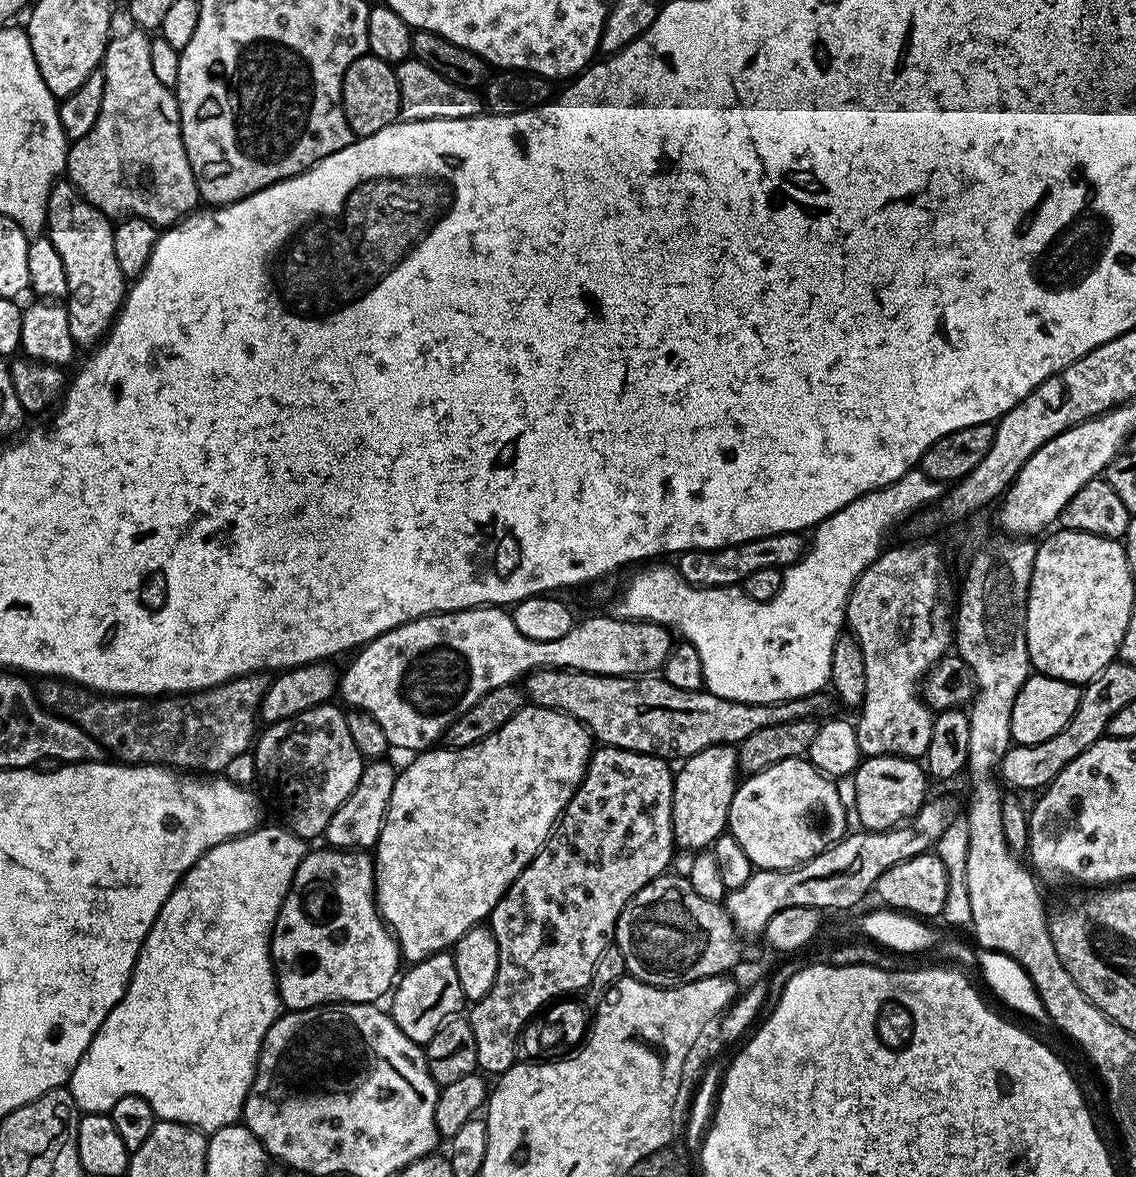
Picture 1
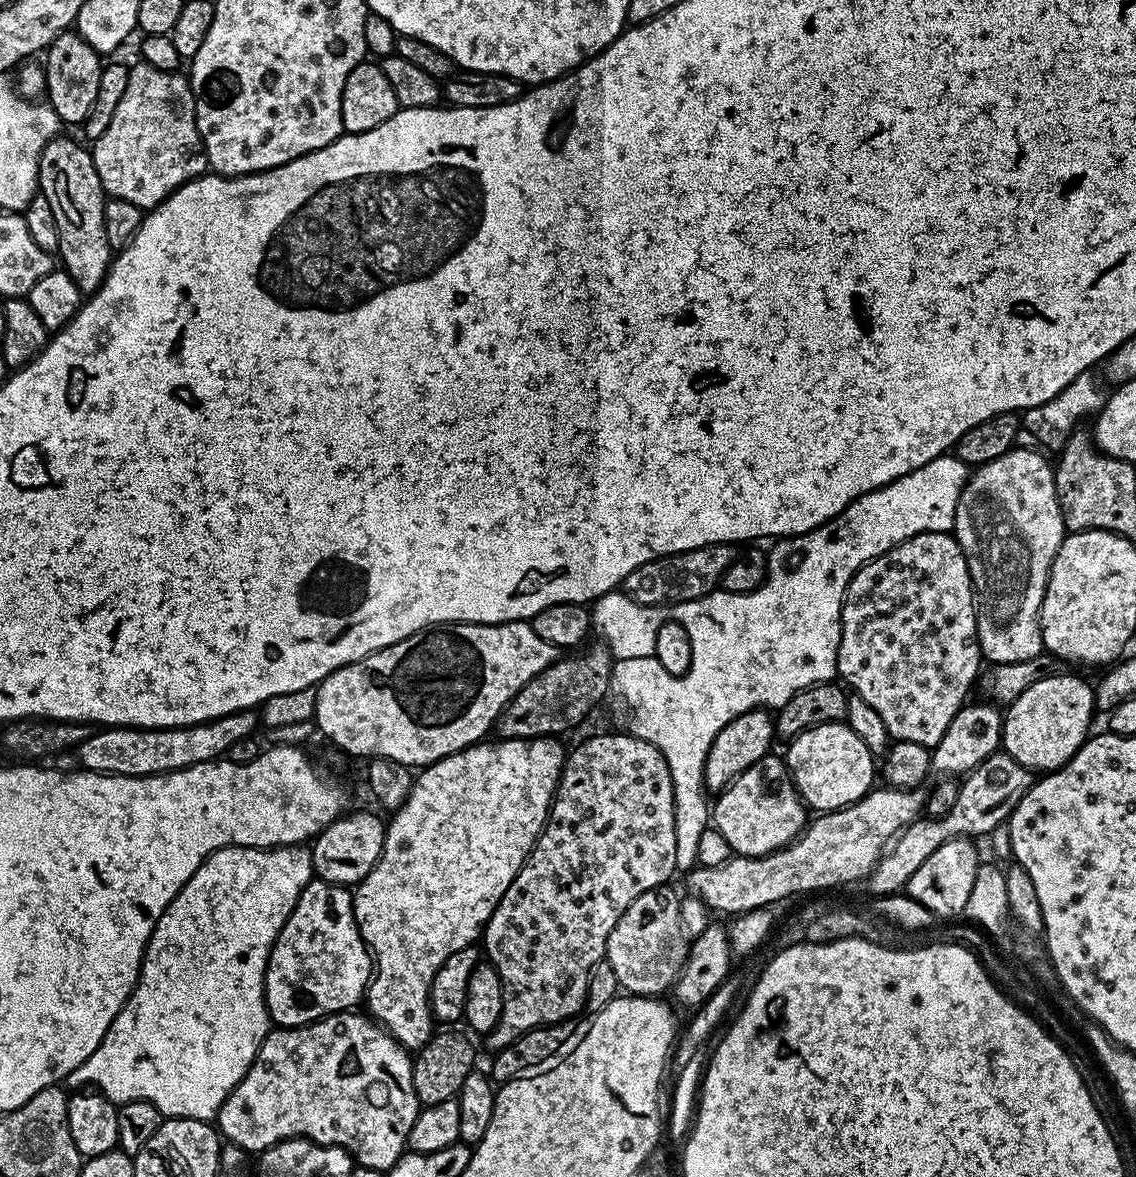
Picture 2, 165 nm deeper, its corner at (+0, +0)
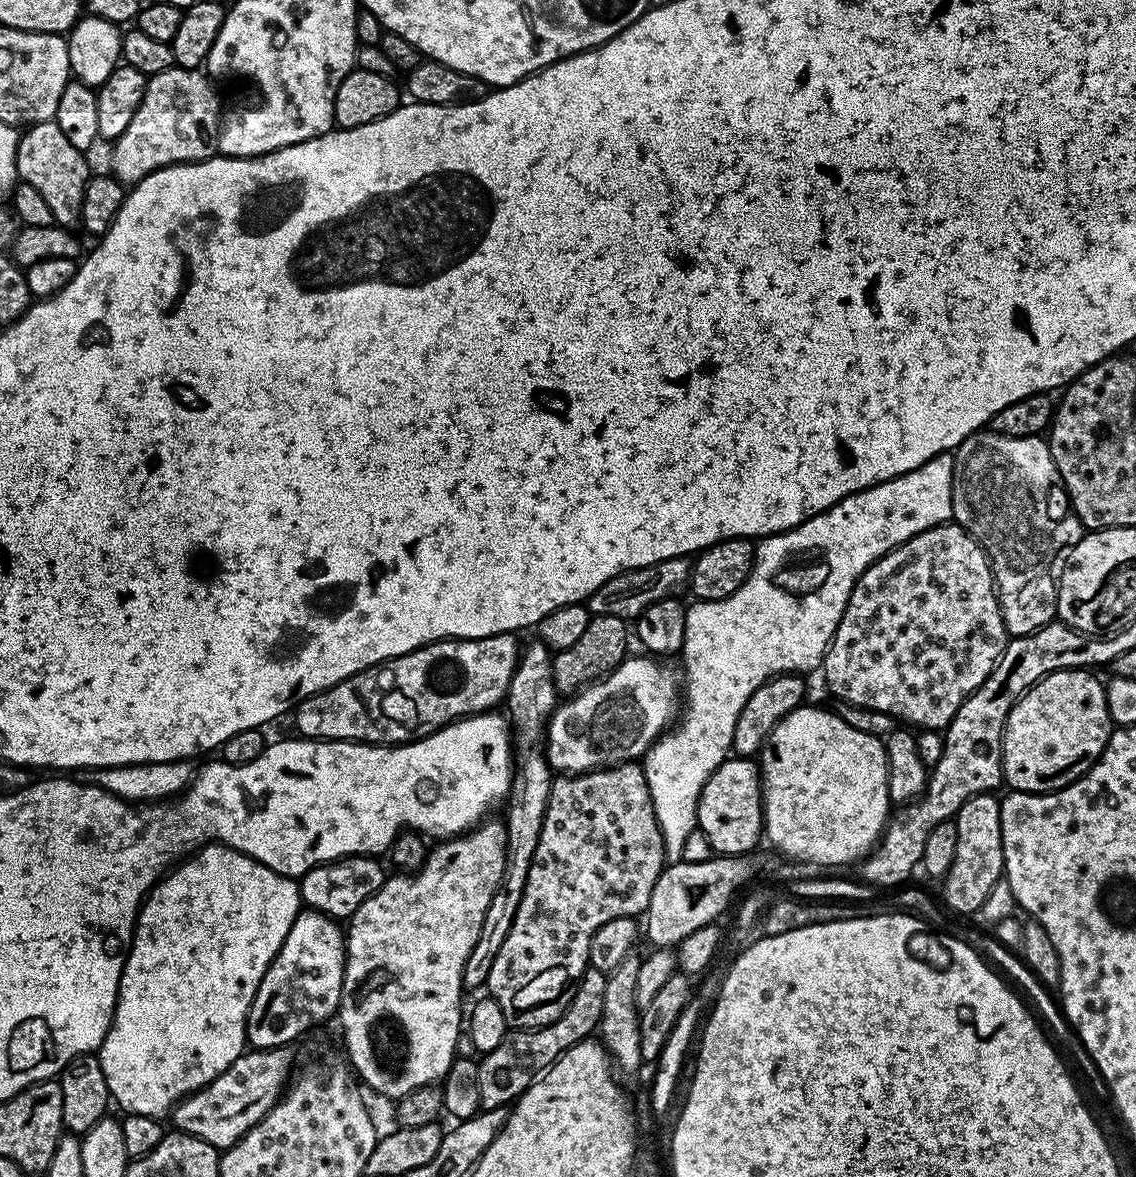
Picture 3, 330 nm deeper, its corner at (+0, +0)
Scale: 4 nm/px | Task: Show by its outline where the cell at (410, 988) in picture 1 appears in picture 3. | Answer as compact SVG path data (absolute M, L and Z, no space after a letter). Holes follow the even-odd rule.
M539 638L533 639L533 644L525 643L520 649L520 657L508 687L506 716L514 733L514 771L512 789L508 792L506 801L508 813L502 816L506 830L506 866L502 870L502 882L498 882L498 890L494 898L490 898L482 934L474 950L470 950L470 958L466 958L464 988L468 990L483 989L487 985L490 966L494 966L494 958L498 958L498 950L502 950L502 942L506 942L506 934L510 934L510 926L514 926L514 918L518 914L522 894L526 890L526 878L530 878L534 850L538 850L542 822L546 818L554 779L554 769L548 763L546 751L548 722L558 707L556 679L552 669L553 659L553 653Z

